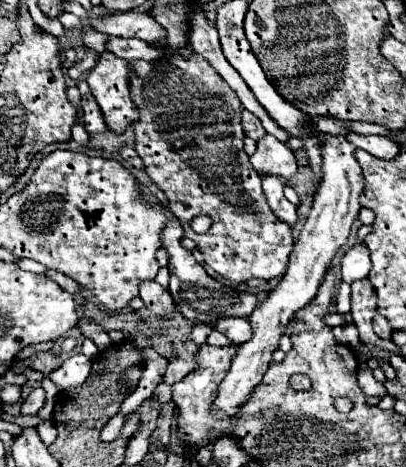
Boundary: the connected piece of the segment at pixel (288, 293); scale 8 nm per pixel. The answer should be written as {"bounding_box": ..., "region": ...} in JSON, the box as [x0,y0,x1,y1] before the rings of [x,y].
{"bounding_box":[213,134,363,414],"region":[[[325,134],[325,142],[321,146],[323,156],[323,178],[319,182],[319,188],[313,198],[311,212],[305,220],[305,226],[289,254],[289,266],[281,282],[269,292],[267,300],[253,310],[253,314],[247,318],[253,328],[253,338],[239,346],[229,374],[219,384],[219,394],[213,402],[213,410],[219,410],[221,414],[235,414],[237,408],[249,398],[255,384],[261,382],[269,362],[271,352],[279,344],[279,336],[285,330],[285,324],[293,318],[293,314],[303,308],[311,298],[317,294],[319,282],[323,280],[325,270],[331,264],[333,254],[347,242],[349,228],[353,220],[357,218],[361,204],[359,196],[363,194],[363,176],[361,166],[355,160],[355,146],[347,140],[347,136],[341,134]]]}

